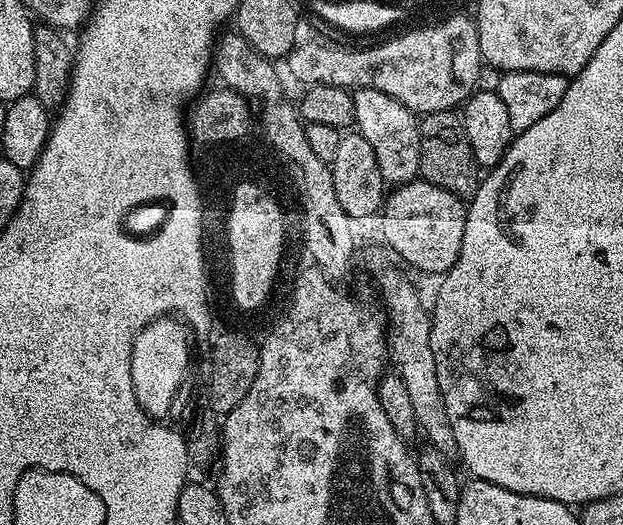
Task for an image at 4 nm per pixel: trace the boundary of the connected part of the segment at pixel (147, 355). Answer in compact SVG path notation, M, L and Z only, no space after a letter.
M180 321L148 323L136 334L130 357L130 381L134 385L134 397L145 415L153 421L164 421L180 403L180 394L188 383L188 366L192 363L190 331Z

